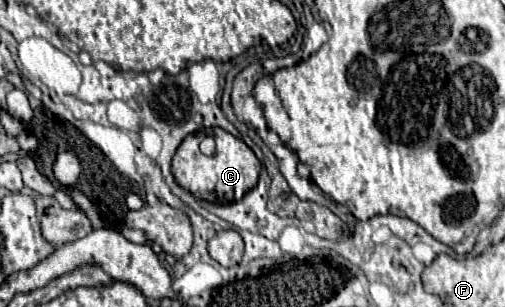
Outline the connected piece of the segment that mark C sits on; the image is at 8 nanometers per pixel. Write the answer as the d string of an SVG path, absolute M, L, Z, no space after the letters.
M215 128L215 142L217 142L217 152L215 156L205 156L199 150L199 142L203 138L203 132L197 136L187 136L181 146L177 148L173 156L173 176L175 180L189 192L193 192L201 200L209 202L233 202L240 200L258 182L261 162L253 154L253 150L241 140L235 138L233 134Z

